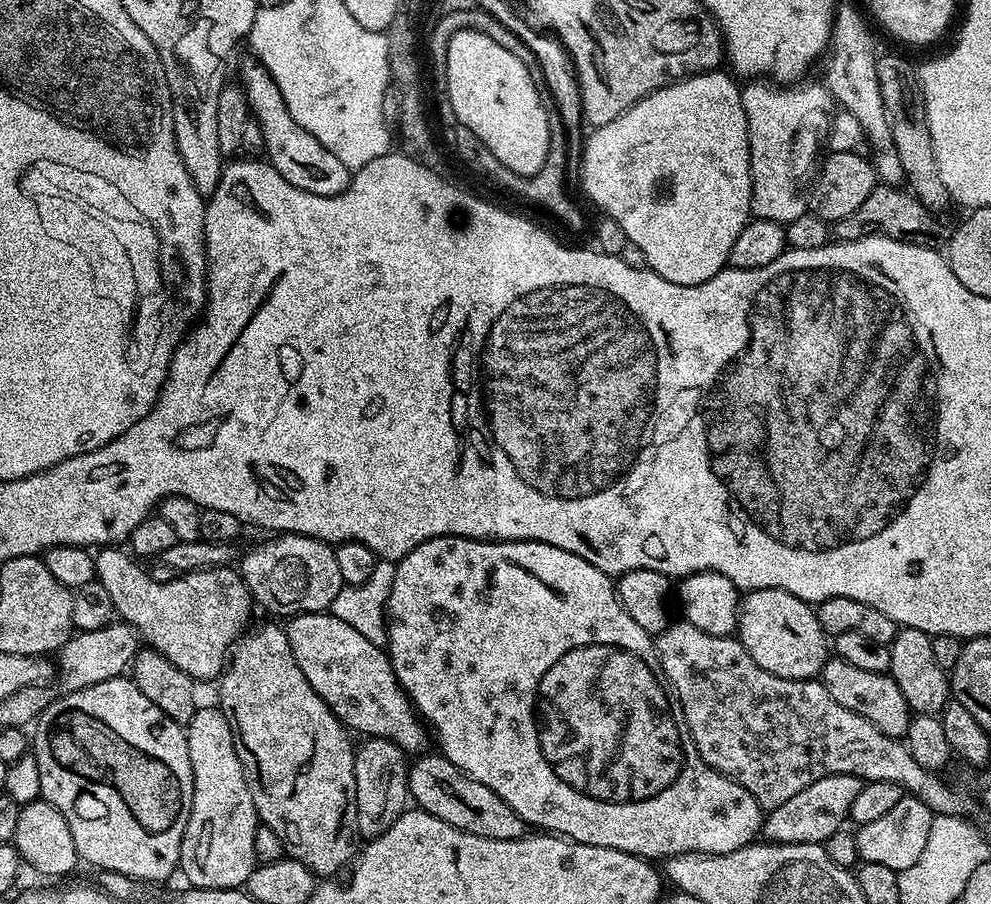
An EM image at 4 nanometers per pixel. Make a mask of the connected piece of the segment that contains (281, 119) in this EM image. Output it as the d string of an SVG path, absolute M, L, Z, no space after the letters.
M259 62L251 63L244 68L242 87L251 115L258 121L266 138L267 159L276 167L278 174L282 174L290 186L298 186L298 190L306 190L310 194L336 196L346 191L350 183L350 170L338 162L338 158L334 158L334 154L330 154L330 150L326 150L326 146L322 146L310 130L302 130L302 126L290 118L290 110L286 110L286 102L272 75Z

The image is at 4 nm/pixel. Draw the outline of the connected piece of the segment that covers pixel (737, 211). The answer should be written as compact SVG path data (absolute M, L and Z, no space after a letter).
M724 70L701 72L698 76L675 80L672 84L667 84L664 88L659 88L657 92L651 92L646 98L642 98L630 110L626 110L618 118L614 118L614 122L606 122L593 127L584 142L582 192L585 192L604 211L603 215L607 219L618 222L618 226L622 226L628 243L638 246L638 250L642 250L642 254L646 254L646 262L651 271L657 272L662 278L675 284L701 284L724 271L734 241L738 239L738 234L742 234L742 230L748 225L749 220L753 219L752 171L750 170L746 110L742 110L741 85L727 71L725 72Z

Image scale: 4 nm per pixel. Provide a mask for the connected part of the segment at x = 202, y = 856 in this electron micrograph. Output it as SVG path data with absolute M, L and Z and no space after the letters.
M200 706L197 707L192 721L186 726L186 731L190 766L194 774L194 794L190 806L190 818L186 822L180 847L179 871L181 873L184 871L187 883L193 888L244 888L257 865L254 834L258 827L258 817L254 798L244 777L244 767L236 753L230 722L226 722L226 714L219 706L212 708Z

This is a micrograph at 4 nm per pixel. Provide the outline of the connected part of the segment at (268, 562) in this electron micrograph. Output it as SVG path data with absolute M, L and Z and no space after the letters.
M276 534L273 540L256 544L238 560L238 571L246 582L253 601L276 616L291 618L301 612L323 612L331 609L338 590L345 582L338 570L336 549L309 536Z

